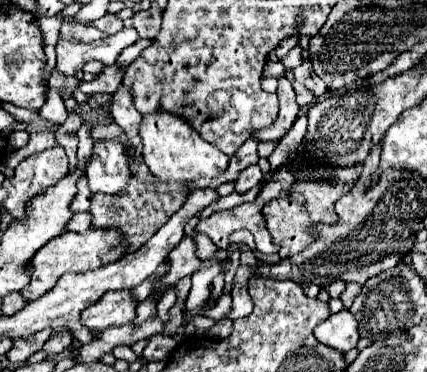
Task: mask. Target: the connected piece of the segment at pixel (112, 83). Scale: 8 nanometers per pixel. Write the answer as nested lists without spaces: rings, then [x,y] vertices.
[[[114,64],[114,68],[104,68],[102,74],[98,74],[96,80],[92,82],[82,82],[80,90],[84,94],[94,94],[94,92],[116,92],[116,88],[122,84],[124,72]]]

